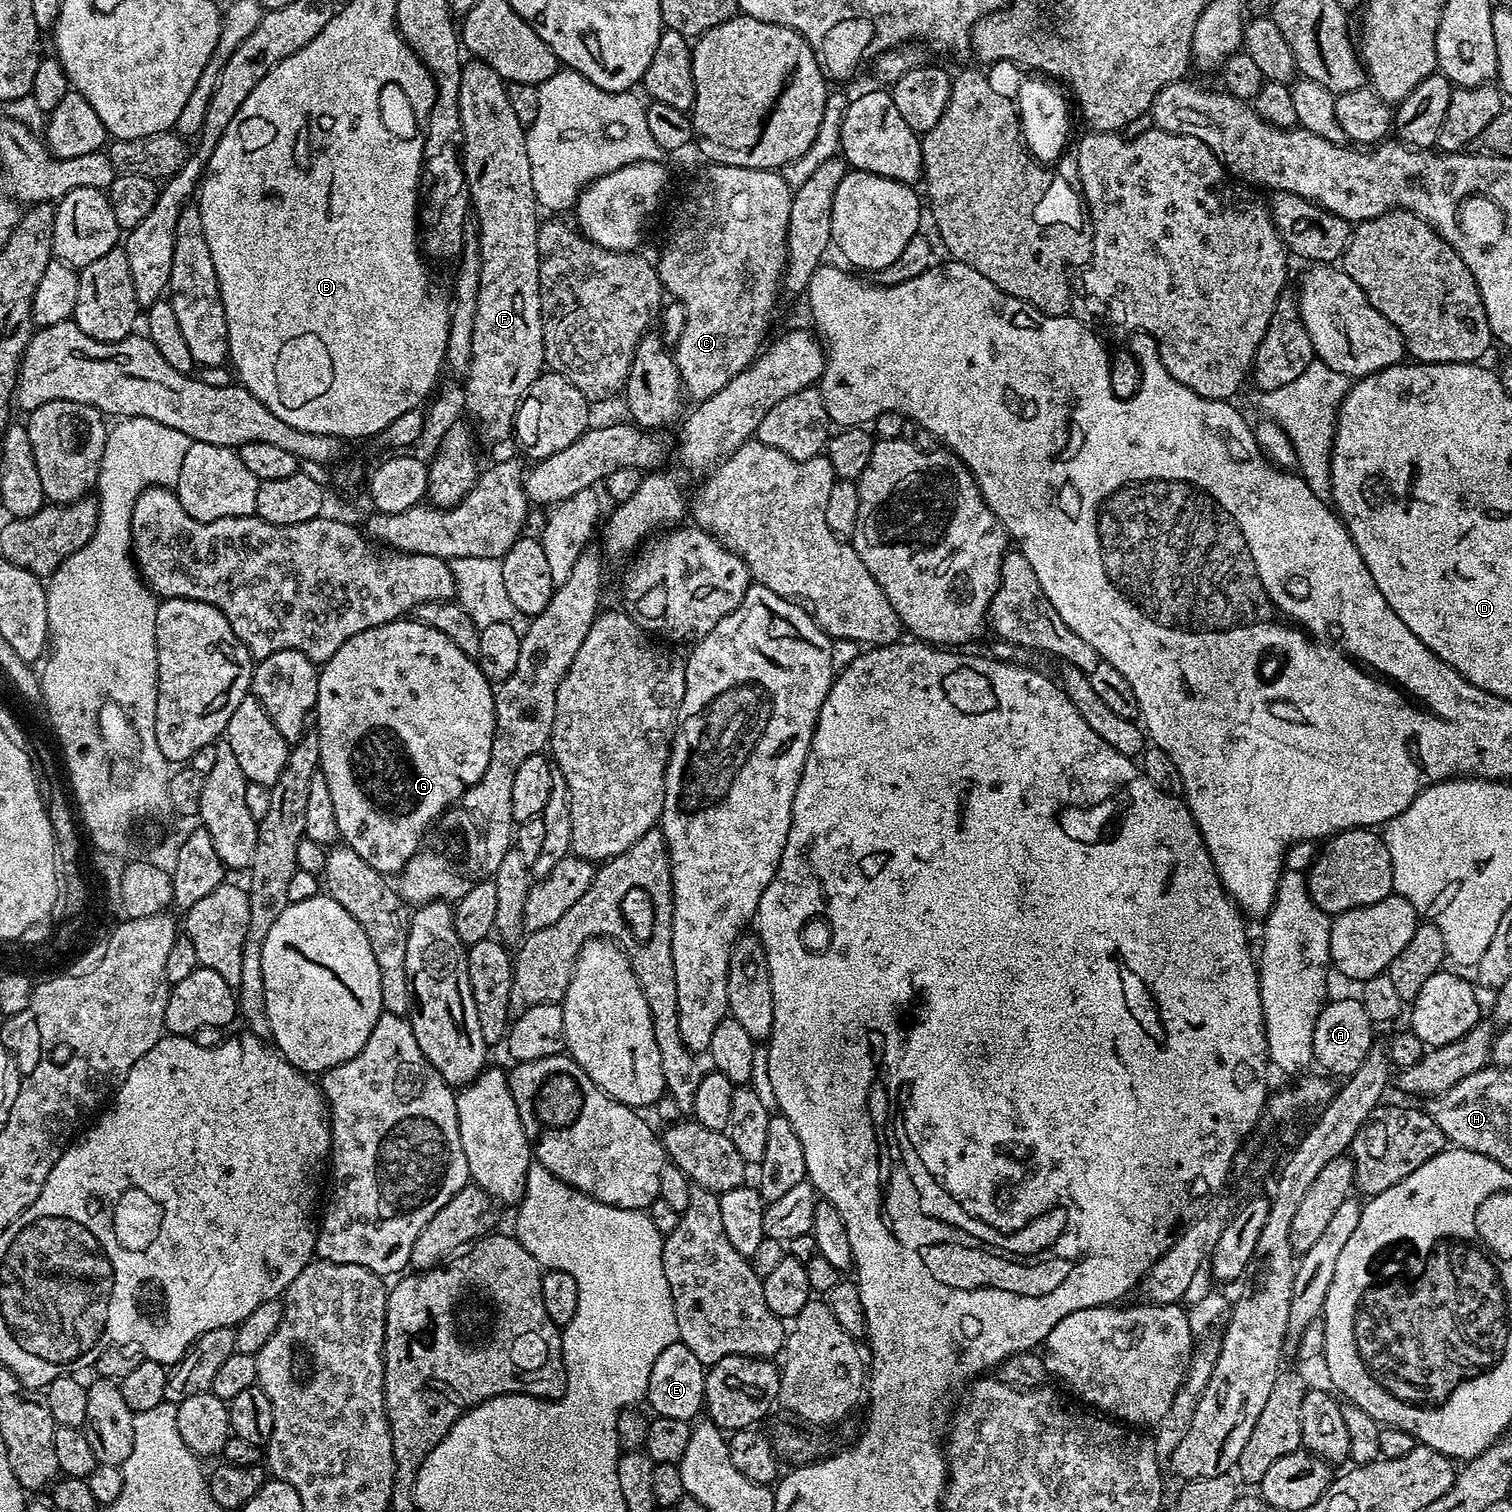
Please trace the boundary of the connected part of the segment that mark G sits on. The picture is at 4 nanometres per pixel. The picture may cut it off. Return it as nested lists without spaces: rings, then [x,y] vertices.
[[[401,618],[392,620],[389,624],[382,626],[374,626],[370,630],[362,630],[362,634],[354,634],[354,638],[350,638],[340,647],[336,653],[319,669],[320,681],[318,682],[318,694],[316,695],[316,710],[314,713],[314,730],[318,734],[318,742],[320,743],[320,763],[319,771],[324,773],[326,778],[326,786],[330,786],[330,798],[334,801],[334,815],[338,817],[338,828],[340,830],[340,840],[347,847],[354,850],[354,854],[358,854],[358,858],[362,858],[366,862],[370,862],[370,866],[374,866],[374,870],[385,874],[394,874],[404,868],[405,862],[417,851],[420,841],[424,839],[424,833],[440,819],[443,812],[447,812],[449,808],[457,803],[459,796],[463,797],[468,789],[472,788],[482,778],[482,774],[486,774],[486,766],[492,757],[492,743],[494,742],[494,734],[496,733],[496,698],[494,695],[493,685],[485,678],[480,669],[479,663],[473,657],[462,654],[462,650],[458,646],[454,646],[454,642],[450,642],[450,638],[446,638],[446,634],[442,634],[438,630],[434,630],[430,626],[421,624],[415,618]]]

